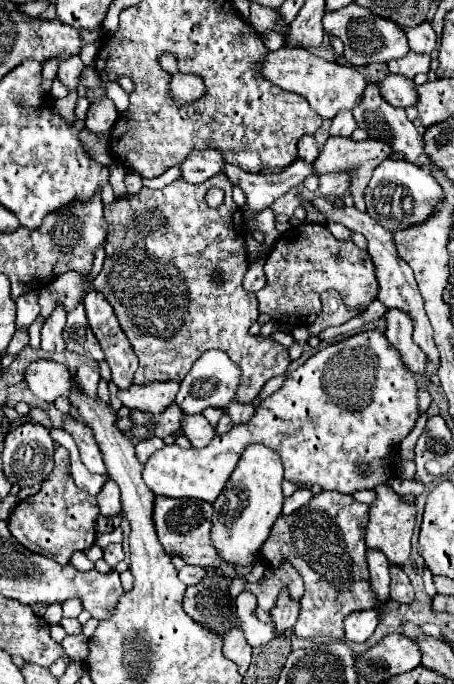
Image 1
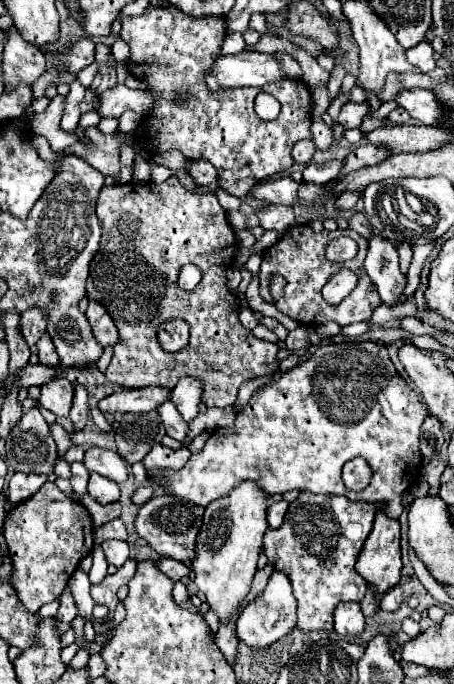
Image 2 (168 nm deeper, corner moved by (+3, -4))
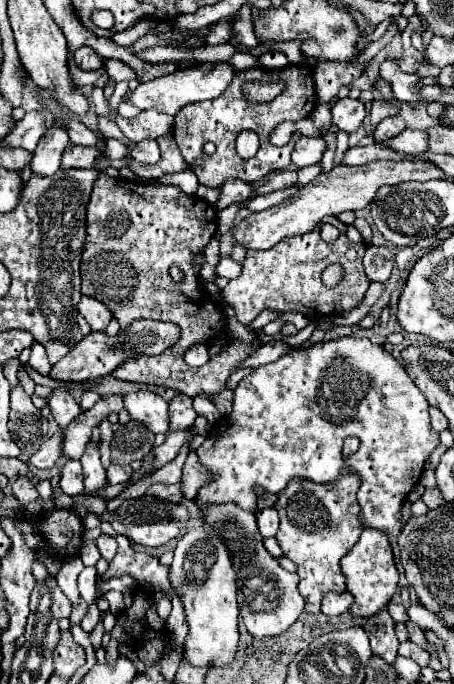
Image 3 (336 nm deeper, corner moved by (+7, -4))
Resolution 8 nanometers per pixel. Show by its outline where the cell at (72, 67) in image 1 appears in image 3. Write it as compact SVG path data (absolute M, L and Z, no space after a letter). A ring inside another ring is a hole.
M53 125L37 143L37 151L31 159L31 171L37 175L53 175L61 165L61 155L69 145L67 133Z

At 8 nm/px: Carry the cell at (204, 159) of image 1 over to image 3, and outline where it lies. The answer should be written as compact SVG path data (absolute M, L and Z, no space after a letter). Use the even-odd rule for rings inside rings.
M145 139L135 143L133 149L129 149L129 155L137 159L139 163L157 163L159 161L159 145L155 139Z

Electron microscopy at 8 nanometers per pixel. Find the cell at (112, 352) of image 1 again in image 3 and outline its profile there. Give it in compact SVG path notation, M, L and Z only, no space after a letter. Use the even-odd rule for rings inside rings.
M87 295L81 297L77 309L79 309L79 315L91 325L91 331L105 331L109 321L113 319L113 313L101 301Z

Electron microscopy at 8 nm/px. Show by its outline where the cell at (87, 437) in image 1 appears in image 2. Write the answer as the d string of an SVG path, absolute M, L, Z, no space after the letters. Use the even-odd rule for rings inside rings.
M91 447L91 449L87 449L83 463L89 471L97 471L99 475L103 475L111 481L121 483L127 479L127 469L115 451L109 451L103 447Z

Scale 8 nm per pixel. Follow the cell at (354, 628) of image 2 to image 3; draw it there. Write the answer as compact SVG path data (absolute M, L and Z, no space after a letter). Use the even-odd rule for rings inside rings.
M331 591L329 595L325 595L321 611L323 611L325 615L329 615L329 617L341 615L341 613L349 611L349 605L351 605L351 603L353 603L353 595L351 595L351 593L347 593L347 591L343 591L343 593L333 593L333 591Z

